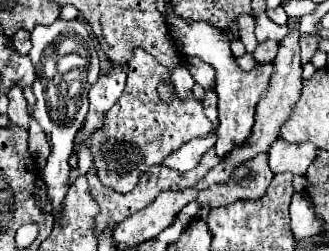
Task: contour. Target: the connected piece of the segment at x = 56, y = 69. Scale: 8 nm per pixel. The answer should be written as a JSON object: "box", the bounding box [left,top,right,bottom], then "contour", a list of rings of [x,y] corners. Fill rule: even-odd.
{"box":[29,18,99,220],"contour":[[[57,18],[53,24],[37,26],[31,32],[33,48],[29,52],[29,58],[37,74],[33,82],[33,94],[37,98],[37,104],[33,106],[33,118],[45,130],[47,140],[51,144],[51,156],[47,160],[47,166],[43,168],[43,178],[47,184],[47,196],[51,200],[55,220],[61,220],[63,212],[61,204],[65,200],[65,192],[69,190],[69,174],[73,170],[69,166],[69,156],[73,154],[75,148],[73,138],[89,110],[87,92],[89,88],[93,88],[99,76],[99,56],[95,44],[89,40],[93,40],[93,34],[79,18],[75,20]]]}

